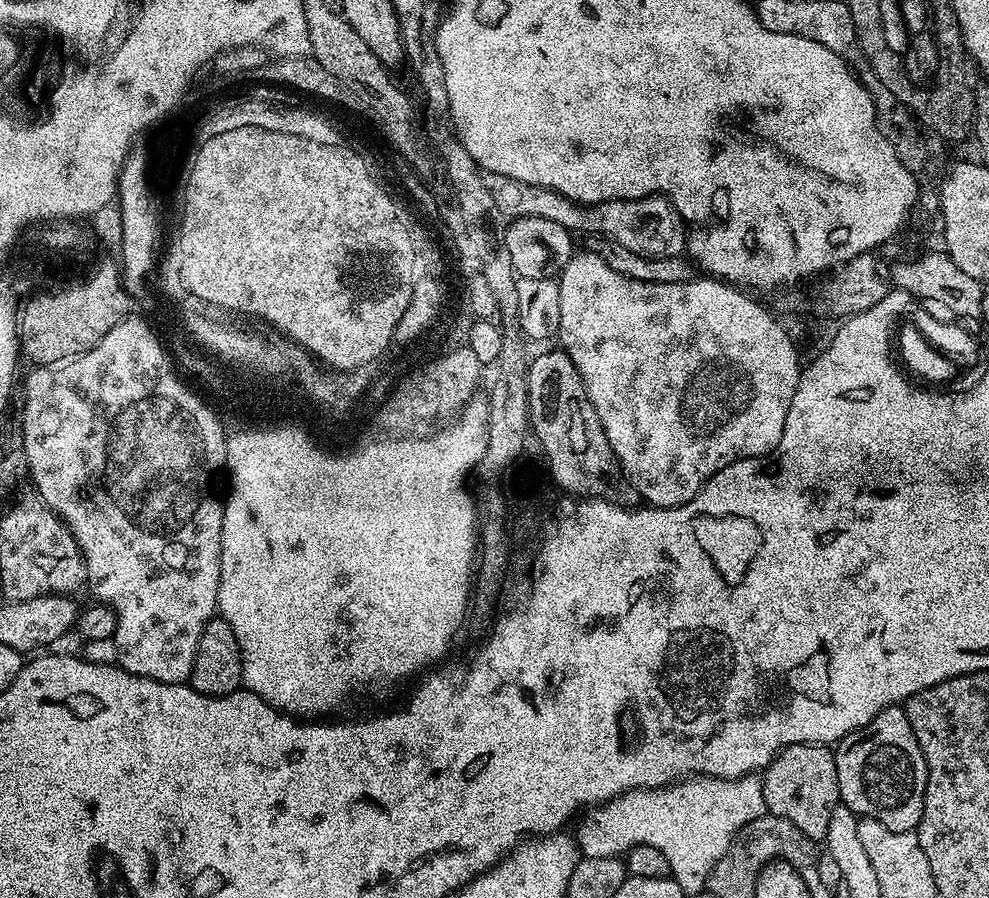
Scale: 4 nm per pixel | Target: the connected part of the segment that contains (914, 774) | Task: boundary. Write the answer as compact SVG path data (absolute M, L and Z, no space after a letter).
M903 707L883 708L866 726L847 732L835 745L834 755L838 770L838 790L843 807L865 820L882 822L890 830L916 832L920 827L924 809L924 791L928 781L928 767L920 749L918 738L910 726L910 718Z

